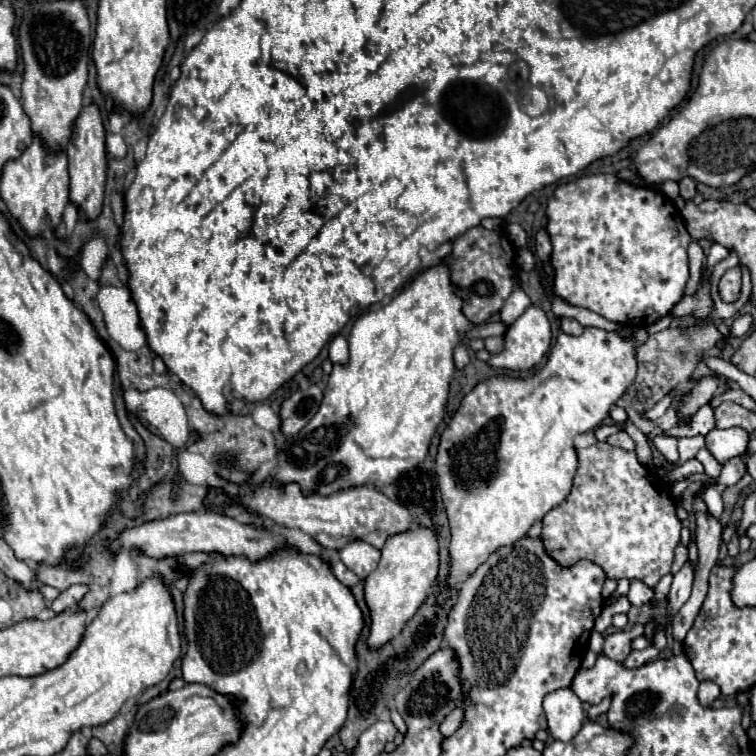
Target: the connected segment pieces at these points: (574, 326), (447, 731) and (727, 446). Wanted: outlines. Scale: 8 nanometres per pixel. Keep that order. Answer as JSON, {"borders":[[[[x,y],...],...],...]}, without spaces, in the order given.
{"borders":[[[[562,318],[560,328],[567,335],[581,335],[583,333],[583,325],[579,321],[575,321],[575,319]]],[[[457,707],[455,711],[451,711],[451,713],[443,719],[443,723],[441,723],[441,727],[439,727],[441,735],[443,735],[443,737],[451,737],[451,735],[457,731],[457,727],[459,727],[461,721],[463,721],[463,709]]],[[[735,427],[735,429],[713,429],[707,433],[707,451],[719,461],[727,463],[733,457],[739,457],[747,451],[749,435],[747,431]]]]}

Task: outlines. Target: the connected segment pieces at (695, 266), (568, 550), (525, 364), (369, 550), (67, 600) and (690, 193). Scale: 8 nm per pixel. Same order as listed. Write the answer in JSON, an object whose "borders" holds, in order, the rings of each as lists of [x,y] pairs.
{"borders":[[[[693,241],[691,247],[689,247],[689,259],[691,259],[691,279],[687,283],[687,289],[685,289],[685,295],[693,295],[701,283],[701,269],[703,269],[703,259],[705,259],[705,253],[703,253],[703,247]]],[[[597,441],[593,447],[577,451],[577,459],[579,469],[573,479],[571,493],[559,507],[543,517],[541,541],[545,553],[563,569],[569,569],[585,559],[599,565],[607,579],[641,579],[645,585],[655,587],[659,579],[669,573],[675,559],[675,547],[679,545],[681,521],[669,491],[667,495],[663,493],[665,485],[637,461],[635,451],[625,451],[605,441]]],[[[531,305],[527,311],[507,327],[505,347],[487,359],[487,365],[511,371],[533,369],[551,347],[551,323],[547,315]]],[[[351,541],[347,543],[341,551],[341,561],[359,577],[359,579],[367,579],[367,575],[371,571],[375,571],[379,559],[381,559],[381,551],[375,549],[373,545],[365,543],[365,541]]],[[[71,585],[69,589],[65,589],[65,591],[49,605],[49,609],[51,609],[53,613],[61,613],[61,611],[65,611],[65,609],[69,609],[69,607],[77,607],[77,603],[81,601],[81,597],[83,597],[87,591],[89,591],[87,585]]],[[[681,179],[679,187],[681,187],[681,197],[685,201],[691,201],[695,197],[695,193],[697,193],[697,183],[693,179]]]]}

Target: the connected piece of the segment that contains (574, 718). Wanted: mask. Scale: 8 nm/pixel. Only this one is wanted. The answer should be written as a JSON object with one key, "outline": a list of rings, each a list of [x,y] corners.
{"outline":[[[571,689],[549,693],[543,699],[543,709],[549,721],[549,733],[559,741],[571,741],[585,721],[581,699]]]}

